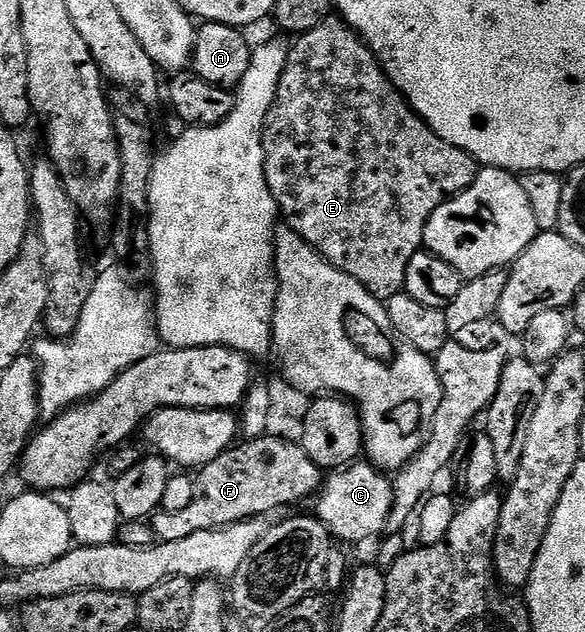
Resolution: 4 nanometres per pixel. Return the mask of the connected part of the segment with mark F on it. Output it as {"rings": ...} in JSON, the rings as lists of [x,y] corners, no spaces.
{"rings":[[[271,437],[263,438],[254,439],[251,443],[239,442],[233,449],[220,453],[216,461],[201,468],[194,479],[194,496],[188,509],[180,509],[180,513],[171,515],[161,509],[155,511],[152,516],[155,540],[164,543],[184,541],[184,537],[192,537],[192,533],[215,531],[233,523],[243,523],[246,519],[265,518],[274,511],[294,507],[308,498],[311,500],[324,482],[323,468],[317,467],[310,457],[300,453],[293,442],[281,442]]]}

